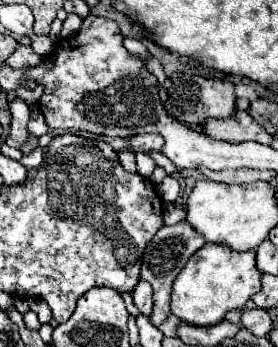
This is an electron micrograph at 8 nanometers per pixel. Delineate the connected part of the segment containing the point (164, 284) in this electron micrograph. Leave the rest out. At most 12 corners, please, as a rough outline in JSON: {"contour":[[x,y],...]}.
{"contour":[[186,222],[146,244],[140,278],[154,288],[152,322],[170,312],[172,282],[206,240]]}

